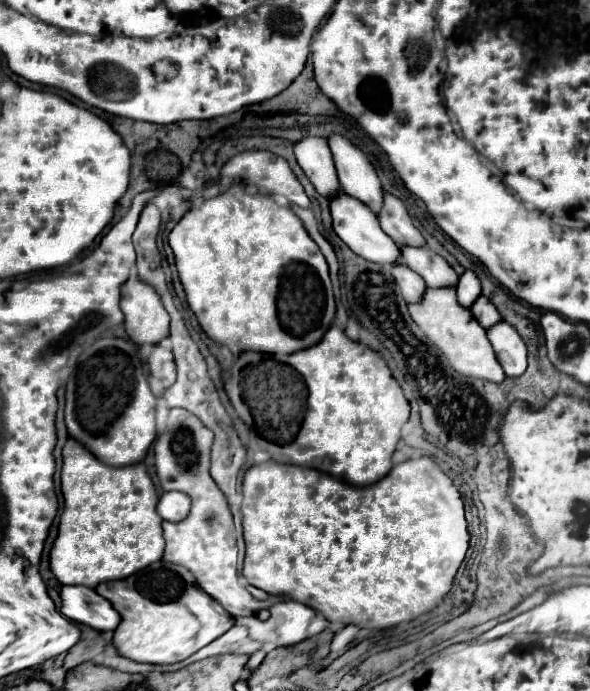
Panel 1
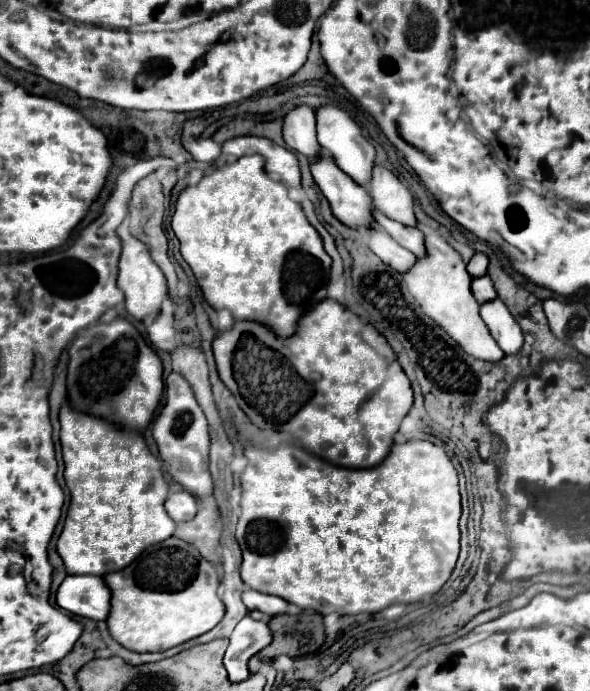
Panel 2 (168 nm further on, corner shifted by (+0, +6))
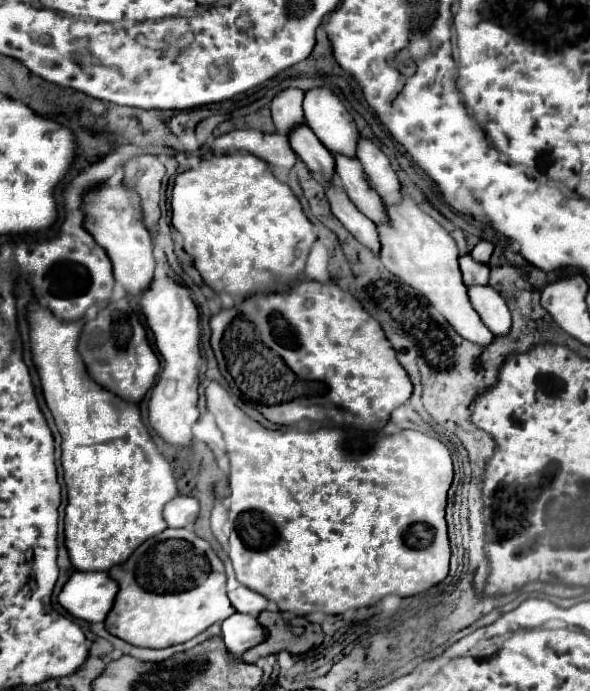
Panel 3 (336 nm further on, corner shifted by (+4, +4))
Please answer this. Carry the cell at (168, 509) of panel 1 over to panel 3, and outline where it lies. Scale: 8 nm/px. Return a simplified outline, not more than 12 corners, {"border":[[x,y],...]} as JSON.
{"border":[[175,496],[163,510],[169,528],[197,520],[199,502]]}

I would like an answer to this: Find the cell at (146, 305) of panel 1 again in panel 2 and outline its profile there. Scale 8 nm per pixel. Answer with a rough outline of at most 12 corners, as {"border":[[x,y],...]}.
{"border":[[123,240],[117,286],[133,320],[159,316],[165,276],[147,246]]}

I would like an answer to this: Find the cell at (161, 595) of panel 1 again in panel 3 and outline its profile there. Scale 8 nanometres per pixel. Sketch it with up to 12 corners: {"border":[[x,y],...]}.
{"border":[[167,528],[113,566],[105,628],[181,644],[235,612],[207,540]]}

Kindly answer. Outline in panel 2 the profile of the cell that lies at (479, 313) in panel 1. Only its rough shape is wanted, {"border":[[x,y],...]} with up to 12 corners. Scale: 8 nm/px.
{"border":[[489,276],[473,278],[471,292],[479,304],[497,298]]}

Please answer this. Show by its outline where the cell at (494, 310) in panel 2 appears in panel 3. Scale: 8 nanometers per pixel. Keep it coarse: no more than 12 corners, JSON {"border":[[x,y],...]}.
{"border":[[489,284],[467,286],[473,308],[495,336],[511,326],[503,296]]}

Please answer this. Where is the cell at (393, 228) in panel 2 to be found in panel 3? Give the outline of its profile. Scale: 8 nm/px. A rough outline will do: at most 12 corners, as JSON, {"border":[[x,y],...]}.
{"border":[[333,154],[335,180],[373,222],[383,202],[357,158]]}

